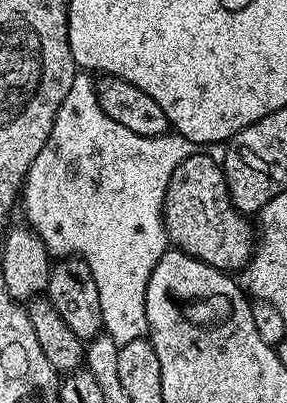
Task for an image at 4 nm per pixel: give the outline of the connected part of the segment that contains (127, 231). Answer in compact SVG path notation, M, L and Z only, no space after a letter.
M77 73L73 77L73 85L69 85L69 97L61 101L61 109L55 114L55 124L49 133L49 141L41 153L37 153L37 161L27 174L26 184L21 192L21 209L27 214L26 222L39 234L41 241L45 241L48 252L55 257L78 257L84 259L93 269L93 281L97 281L97 293L101 297L101 317L103 318L103 331L113 337L113 341L120 345L129 341L137 341L133 335L133 263L149 263L149 251L155 251L155 237L161 237L161 233L167 233L163 227L163 202L167 186L171 180L173 169L185 161L185 157L196 154L197 145L178 133L166 133L161 136L138 136L124 125L119 125L101 109L98 103L96 80L87 73Z

